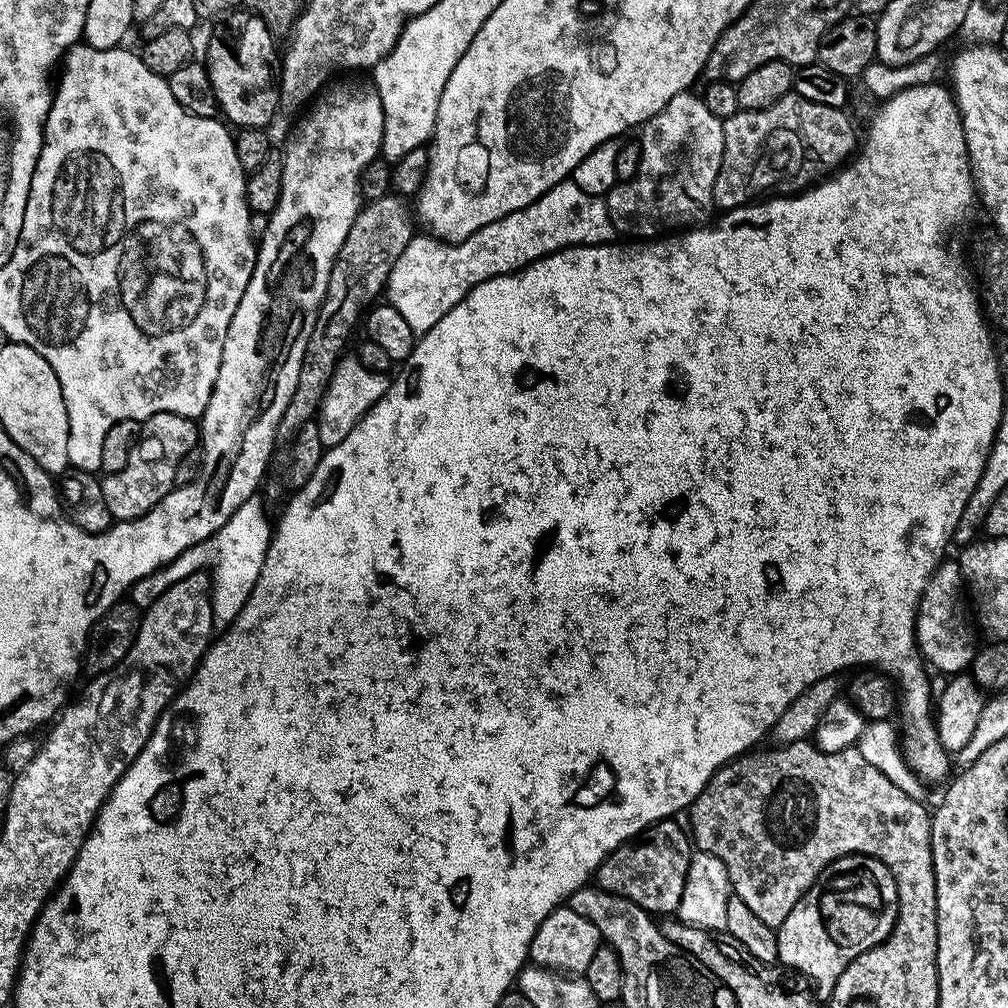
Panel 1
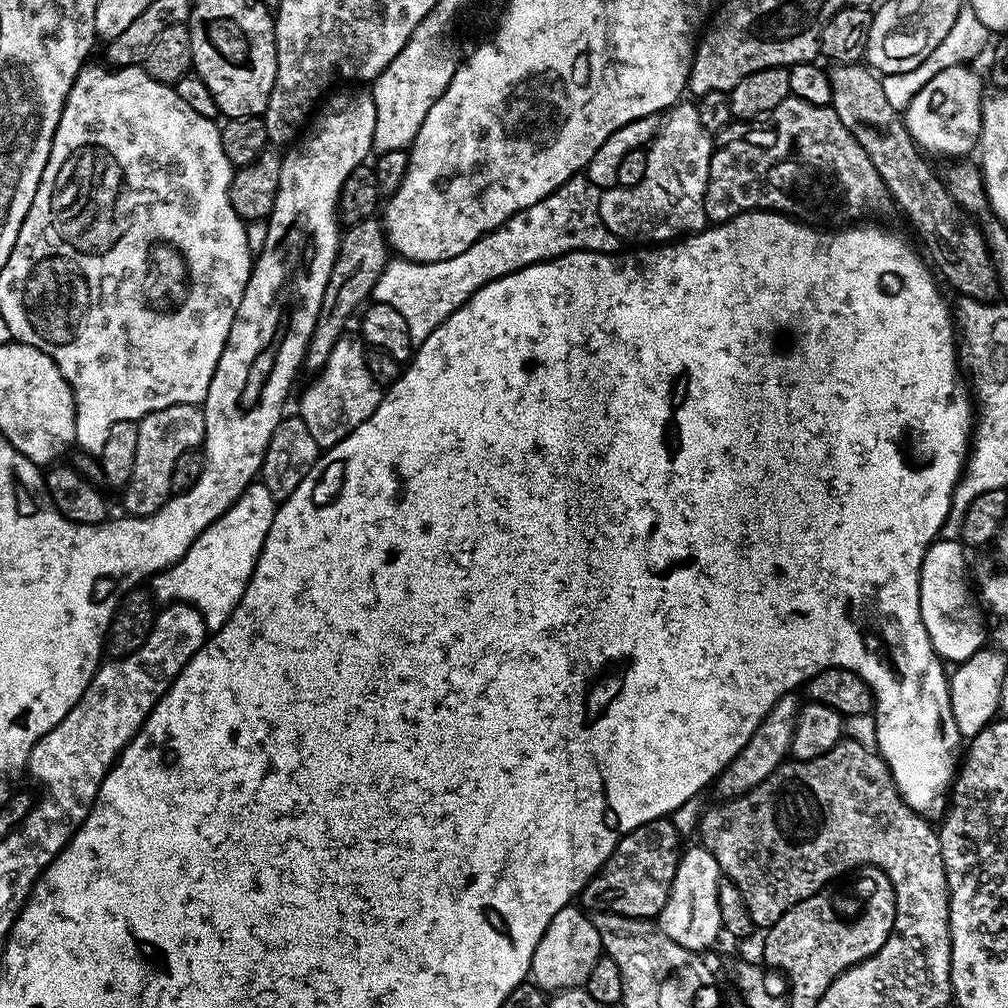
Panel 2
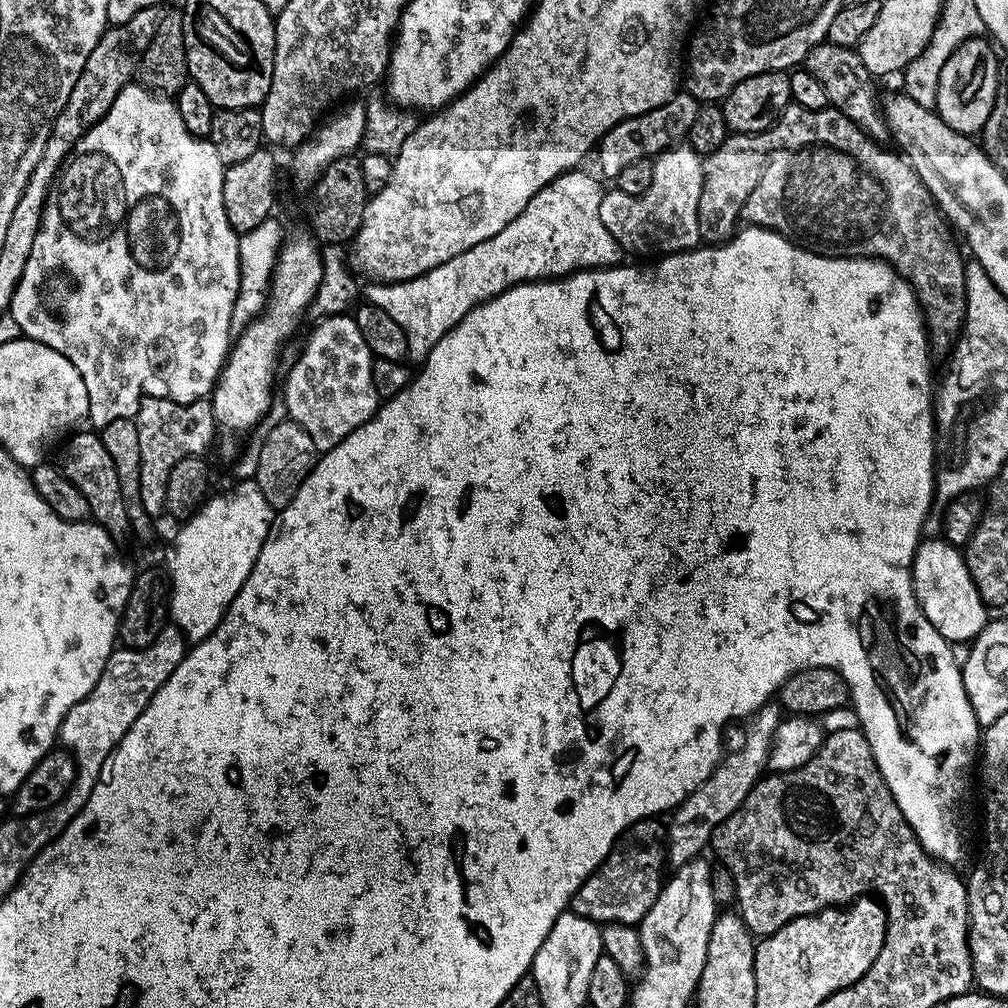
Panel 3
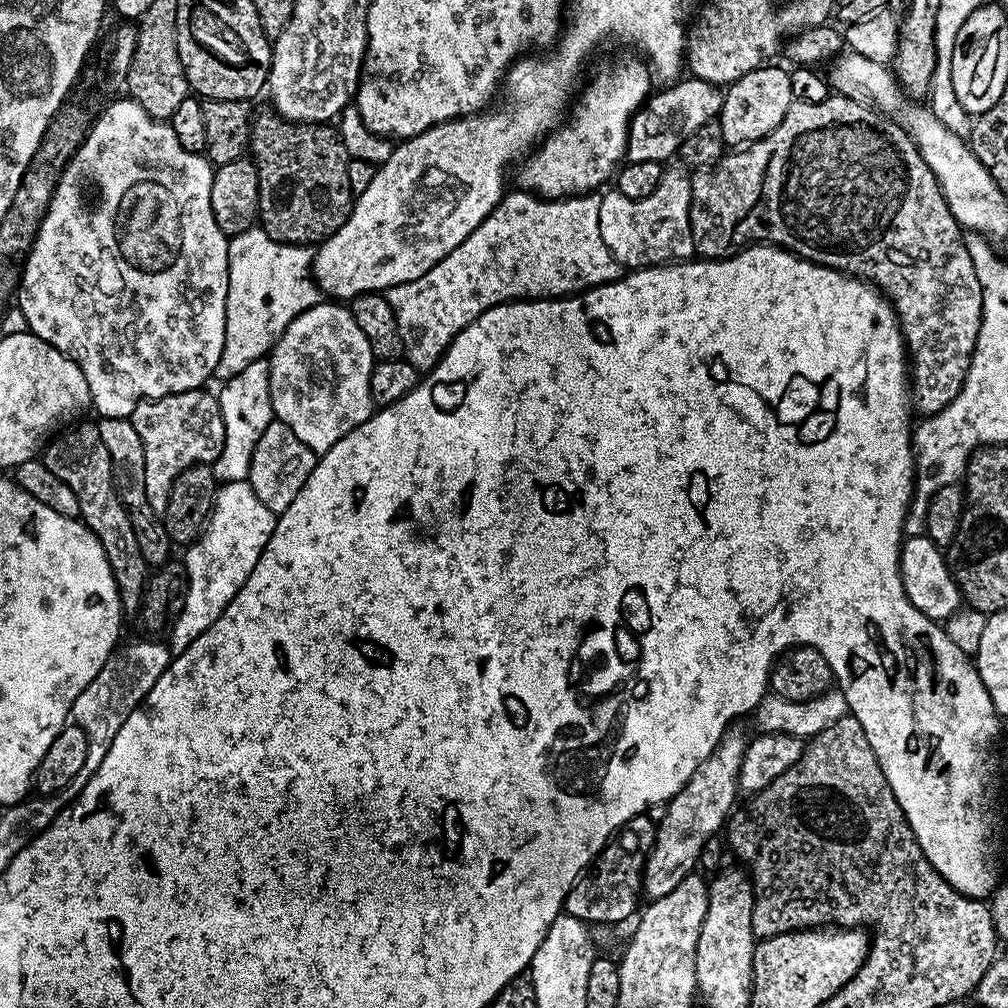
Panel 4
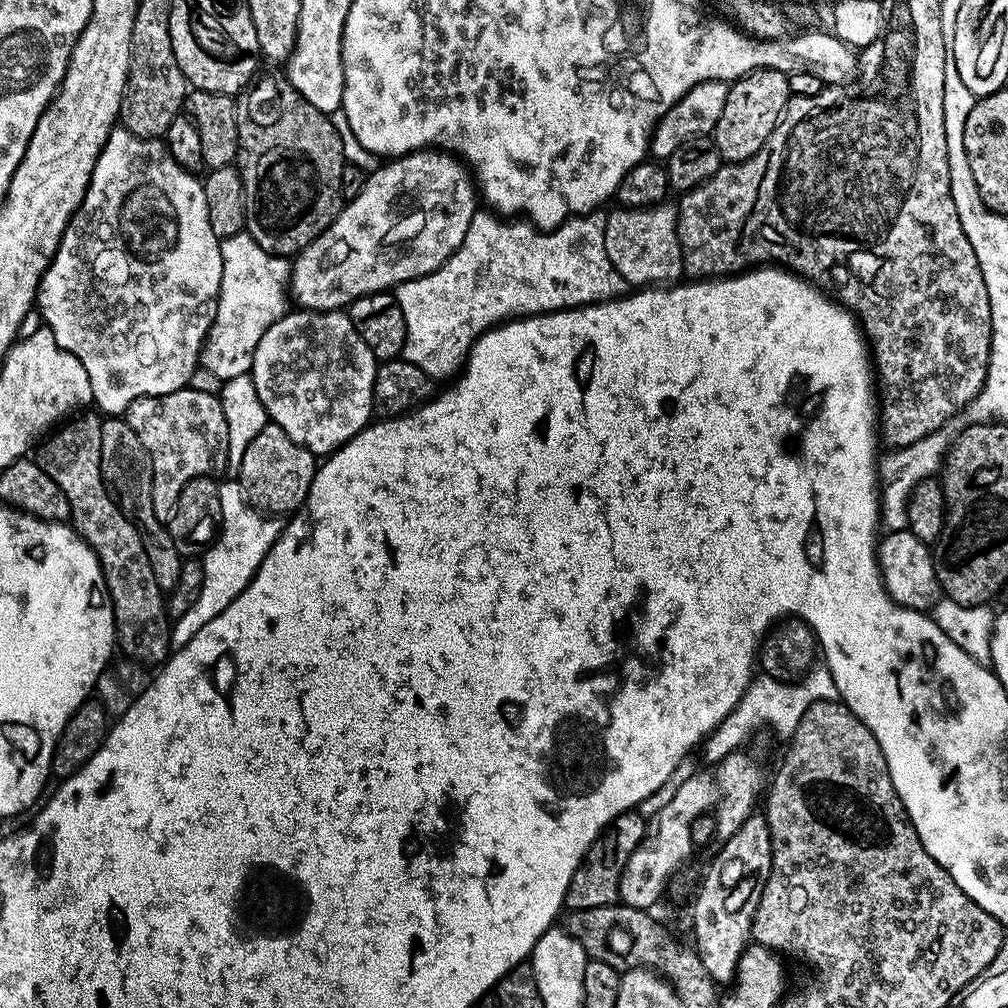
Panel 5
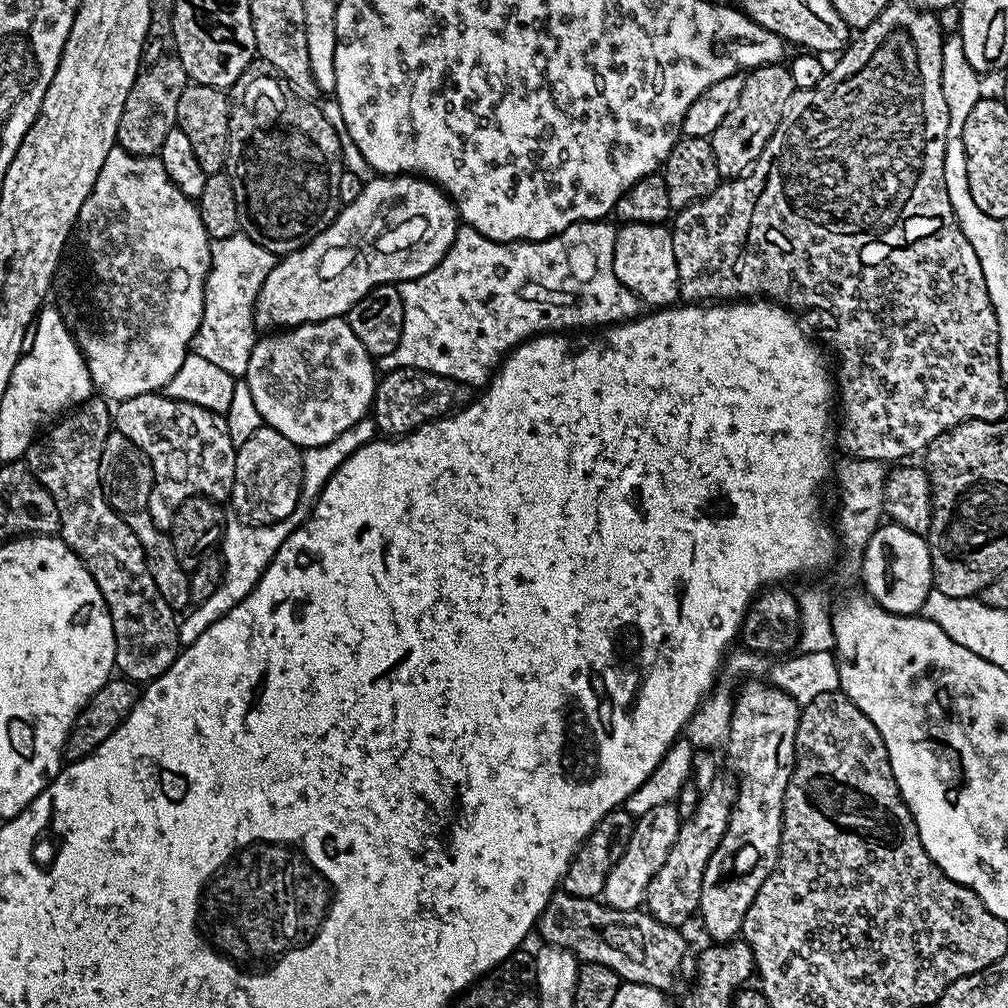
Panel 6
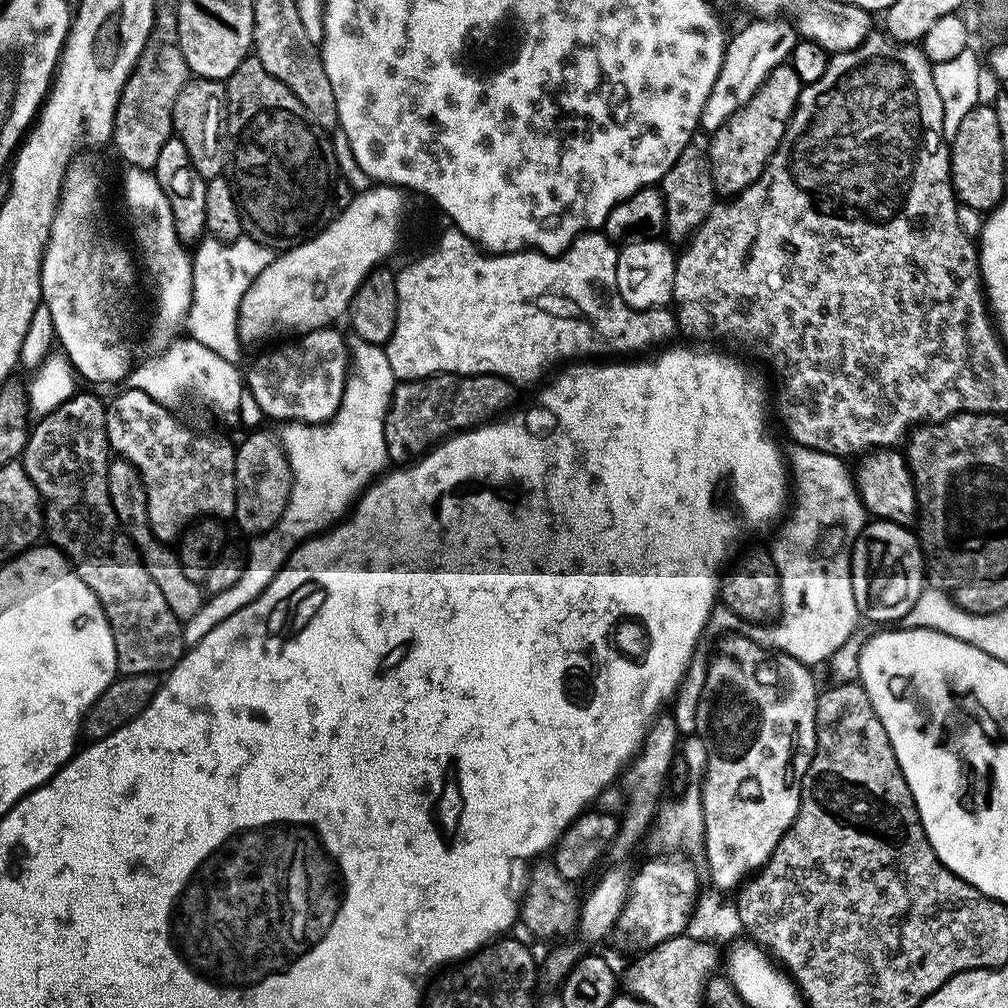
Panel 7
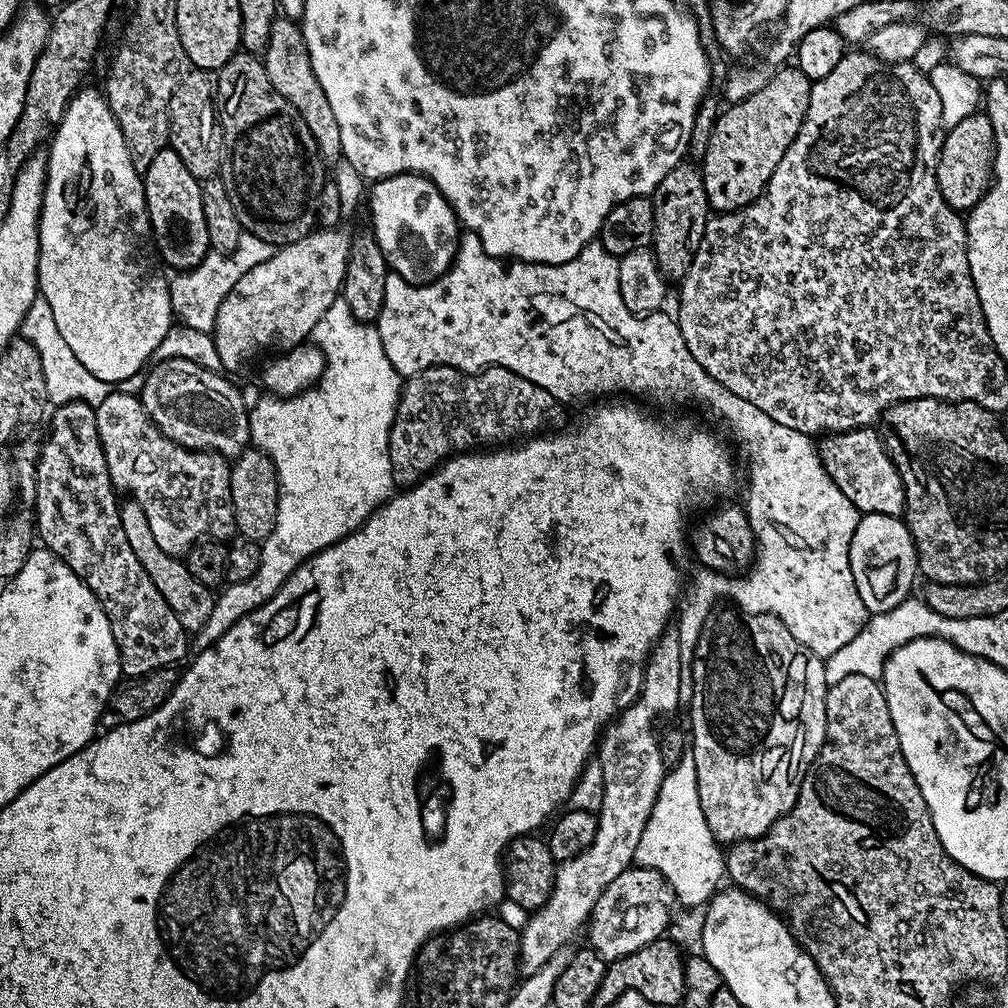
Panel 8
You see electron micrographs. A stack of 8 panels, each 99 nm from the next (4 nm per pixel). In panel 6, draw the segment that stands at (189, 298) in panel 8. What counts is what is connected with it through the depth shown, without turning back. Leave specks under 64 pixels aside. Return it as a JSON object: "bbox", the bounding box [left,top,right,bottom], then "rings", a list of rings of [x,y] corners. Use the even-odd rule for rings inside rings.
{"bbox":[191,234,277,378],"rings":[[[237,234],[230,238],[211,241],[212,261],[204,287],[202,322],[192,339],[191,351],[206,358],[211,365],[226,370],[235,378],[248,374],[248,363],[258,339],[256,299],[266,274],[276,265],[277,257],[249,236]]]}

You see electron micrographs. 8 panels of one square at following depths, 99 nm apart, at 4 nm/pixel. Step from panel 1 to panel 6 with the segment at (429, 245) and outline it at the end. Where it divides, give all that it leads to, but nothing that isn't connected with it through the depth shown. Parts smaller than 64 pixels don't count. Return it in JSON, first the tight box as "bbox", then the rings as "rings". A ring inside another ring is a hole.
{"bbox":[379,219,642,386],"rings":[[[607,219],[587,220],[586,222],[578,222],[574,226],[566,226],[566,230],[562,230],[548,240],[521,240],[511,244],[500,244],[496,240],[488,240],[482,234],[478,234],[478,230],[467,226],[457,227],[452,248],[442,258],[442,262],[438,262],[438,266],[434,266],[434,270],[430,270],[430,274],[422,274],[413,280],[403,281],[399,285],[402,294],[402,306],[404,307],[402,338],[393,352],[379,357],[379,367],[384,370],[417,368],[423,372],[430,372],[433,376],[444,376],[447,380],[459,380],[461,384],[484,386],[495,373],[500,361],[512,349],[523,344],[526,340],[531,340],[533,336],[564,334],[569,330],[600,330],[605,326],[636,319],[637,316],[641,315],[642,301],[629,288],[622,286],[622,282],[618,282],[618,278],[614,274],[614,242],[616,241],[617,225],[608,223]]]}

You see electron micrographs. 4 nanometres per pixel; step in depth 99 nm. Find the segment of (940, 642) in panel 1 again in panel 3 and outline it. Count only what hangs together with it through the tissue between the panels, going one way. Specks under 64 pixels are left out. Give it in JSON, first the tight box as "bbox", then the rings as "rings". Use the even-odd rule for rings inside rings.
{"bbox":[912,538,990,644],"rings":[[[924,538],[916,547],[912,559],[912,589],[922,614],[952,644],[968,644],[976,639],[990,619],[989,605],[978,594],[964,561],[964,553],[957,545],[943,538]]]}

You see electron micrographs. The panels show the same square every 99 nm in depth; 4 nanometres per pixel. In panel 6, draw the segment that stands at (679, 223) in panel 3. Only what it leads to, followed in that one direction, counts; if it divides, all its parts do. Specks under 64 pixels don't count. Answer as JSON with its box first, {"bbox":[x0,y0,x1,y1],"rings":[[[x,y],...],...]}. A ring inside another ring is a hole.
{"bbox":[614,224,680,305],"rings":[[[620,224],[614,242],[614,274],[645,305],[675,305],[680,300],[680,279],[671,231],[664,224]]]}

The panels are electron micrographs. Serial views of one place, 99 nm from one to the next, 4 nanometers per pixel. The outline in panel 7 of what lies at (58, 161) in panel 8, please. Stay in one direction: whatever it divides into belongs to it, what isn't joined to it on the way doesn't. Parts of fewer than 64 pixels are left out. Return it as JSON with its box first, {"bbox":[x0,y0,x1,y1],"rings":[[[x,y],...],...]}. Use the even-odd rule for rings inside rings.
{"bbox":[40,163,137,384],"rings":[[[77,163],[75,165],[75,167],[73,167],[71,169],[71,171],[69,171],[68,175],[64,181],[64,188],[60,192],[60,201],[58,202],[58,206],[56,207],[56,213],[54,214],[54,222],[52,223],[52,229],[50,230],[50,234],[48,235],[48,244],[46,247],[44,247],[44,261],[42,262],[42,270],[40,271],[40,299],[43,302],[43,304],[45,306],[47,306],[50,310],[50,318],[53,319],[53,330],[55,332],[55,335],[54,335],[55,339],[57,341],[58,341],[58,339],[60,339],[60,344],[62,347],[64,347],[64,348],[61,348],[63,355],[67,356],[68,361],[70,361],[70,363],[72,363],[73,368],[76,369],[77,377],[79,377],[79,379],[81,381],[89,380],[89,382],[92,384],[112,384],[115,382],[115,380],[121,379],[120,381],[123,381],[125,379],[125,377],[127,377],[129,375],[129,372],[130,372],[130,363],[128,364],[128,359],[131,358],[132,352],[130,349],[128,349],[127,342],[124,341],[124,319],[126,319],[128,316],[128,312],[127,312],[128,299],[131,298],[132,291],[134,291],[136,288],[136,268],[137,268],[137,265],[134,263],[133,253],[131,251],[129,251],[130,253],[128,253],[127,250],[124,249],[123,246],[120,245],[119,242],[116,241],[114,237],[112,237],[112,228],[110,225],[108,225],[107,214],[104,213],[104,192],[102,189],[100,189],[100,176],[99,176],[99,174],[96,173],[95,170],[92,169],[90,165],[88,165],[88,164],[80,164],[79,165],[79,164],[80,163]]]}

